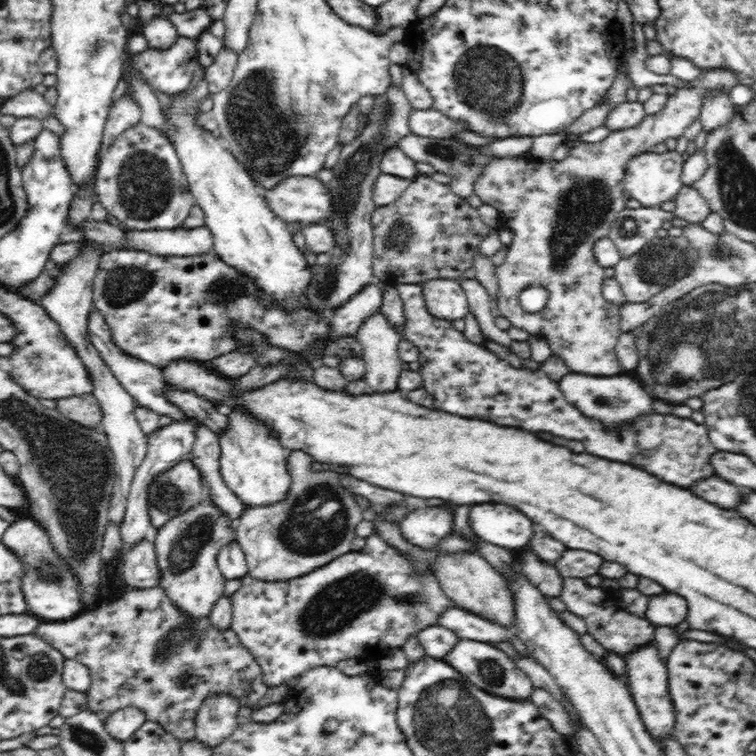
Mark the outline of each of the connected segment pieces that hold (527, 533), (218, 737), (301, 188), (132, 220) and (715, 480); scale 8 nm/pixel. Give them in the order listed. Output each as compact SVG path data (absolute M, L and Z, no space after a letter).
M480 504L469 512L470 528L484 542L501 546L516 553L530 542L534 530L530 518L502 504Z
M224 693L210 695L203 701L194 719L195 739L214 748L236 730L241 705L238 699Z
M302 176L302 178L286 178L279 182L273 189L262 191L268 206L276 217L284 222L303 222L314 224L327 220L333 209L332 197L329 187L315 176Z
M142 125L125 130L100 156L95 195L126 231L164 231L183 227L195 204L175 148L166 134Z
M716 475L697 480L696 483L690 486L690 490L694 494L698 492L700 498L704 498L704 500L716 504L716 506L722 506L722 508L734 508L747 495L747 491L744 488Z

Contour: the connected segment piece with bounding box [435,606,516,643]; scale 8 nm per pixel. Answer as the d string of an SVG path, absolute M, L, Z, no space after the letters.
M456 606L445 610L435 624L455 632L460 638L476 642L509 642L516 637L514 629L504 628L497 622L486 620Z

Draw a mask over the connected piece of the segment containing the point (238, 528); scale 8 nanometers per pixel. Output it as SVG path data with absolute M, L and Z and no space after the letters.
M294 450L290 454L290 460L287 461L287 468L292 477L287 500L268 507L246 507L244 513L236 521L236 526L234 526L236 542L244 551L247 574L250 577L266 582L302 577L351 551L352 540L355 537L354 528L365 519L365 515L360 505L356 503L356 496L340 486L338 472L316 474L310 470L312 462L314 460L308 454Z

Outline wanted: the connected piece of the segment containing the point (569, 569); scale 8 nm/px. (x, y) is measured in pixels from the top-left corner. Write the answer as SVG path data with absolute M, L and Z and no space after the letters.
M568 550L562 553L562 558L553 565L562 578L586 579L593 575L599 575L604 560L596 554L582 552L582 550Z

